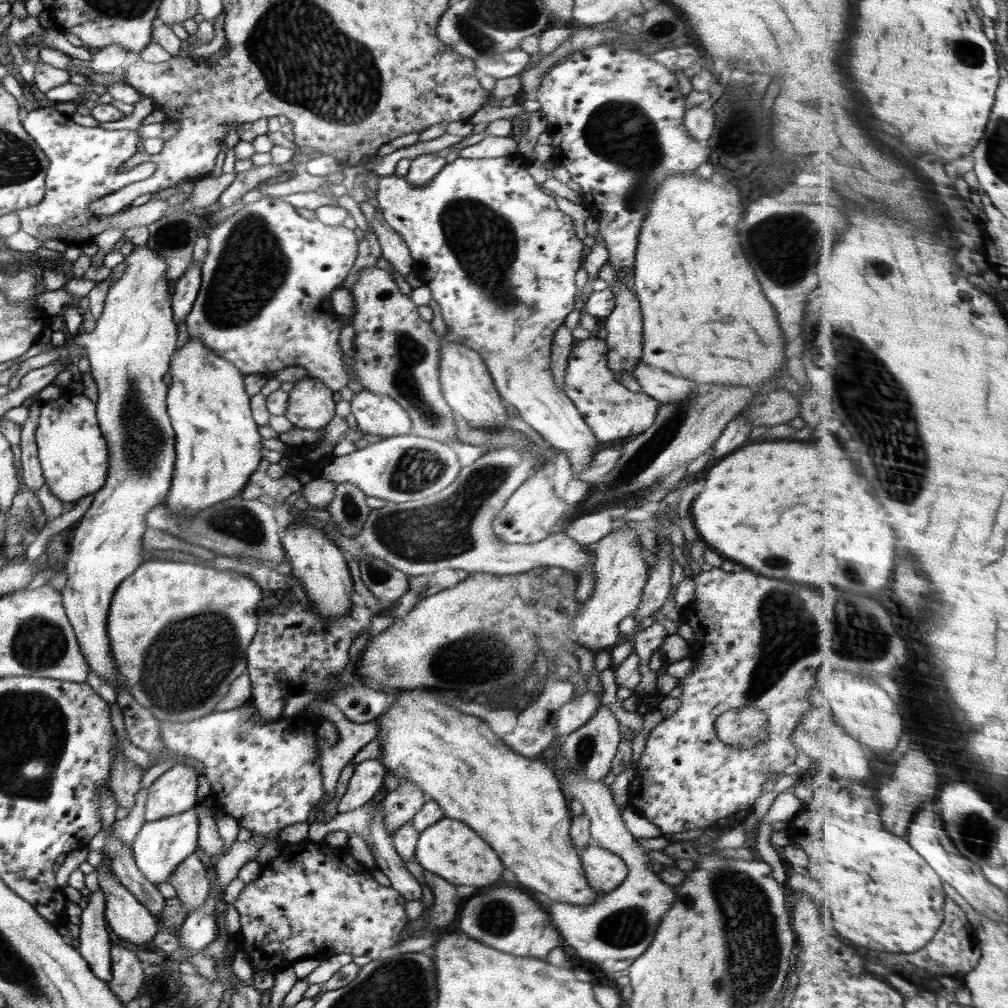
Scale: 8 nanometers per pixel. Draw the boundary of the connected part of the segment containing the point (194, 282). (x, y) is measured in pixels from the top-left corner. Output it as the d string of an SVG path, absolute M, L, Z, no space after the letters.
M192 262L191 267L178 279L176 287L172 289L171 309L175 322L185 320L198 299L201 266L199 262Z

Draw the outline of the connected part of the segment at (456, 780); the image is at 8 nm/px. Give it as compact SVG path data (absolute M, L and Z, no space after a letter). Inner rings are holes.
M427 690L420 695L396 692L395 701L375 720L379 726L379 760L383 762L383 766L396 778L416 784L429 799L437 802L446 818L466 822L480 838L484 838L494 848L502 864L516 874L520 884L534 888L532 891L542 892L552 900L571 905L591 905L603 898L605 893L595 892L586 880L581 858L570 842L570 799L566 796L564 800L560 777L545 763L513 751L490 730L486 721L448 705L438 691Z

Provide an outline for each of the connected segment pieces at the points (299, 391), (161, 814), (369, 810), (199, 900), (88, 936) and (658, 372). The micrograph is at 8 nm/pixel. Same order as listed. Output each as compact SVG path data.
M315 377L298 380L288 394L285 416L296 427L318 430L334 418L333 392Z
M177 763L147 788L145 820L152 822L190 810L197 804L198 774L188 764Z
M383 785L383 788L381 788L381 790L379 790L369 802L352 812L337 813L335 817L326 824L309 822L309 831L306 840L314 843L321 842L324 840L325 835L328 834L328 832L335 830L345 830L347 833L357 832L362 838L364 838L372 856L374 856L377 864L376 869L380 870L380 872L384 872L384 874L388 876L391 882L390 886L394 890L397 890L406 901L421 900L423 897L423 884L420 883L418 879L408 871L408 869L406 869L404 861L396 852L393 843L393 835L388 834L384 824L383 804L381 804L382 800L375 800L378 795L386 796L386 792L388 792L388 790Z
M192 853L186 860L183 860L167 881L176 889L177 897L182 901L183 907L189 914L207 901L212 887L204 863L196 853Z
M102 889L89 894L87 908L82 911L80 935L75 942L77 951L90 965L92 973L106 982L112 982L110 934L106 928L105 894Z
M639 362L633 370L633 376L641 386L641 392L657 400L661 405L688 400L697 385L686 378L672 376L665 370Z

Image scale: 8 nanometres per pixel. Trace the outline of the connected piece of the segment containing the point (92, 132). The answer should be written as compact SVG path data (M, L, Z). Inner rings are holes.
M54 106L30 111L22 124L48 158L44 198L34 206L14 212L20 219L20 229L30 236L38 237L42 225L62 229L85 226L95 216L89 209L94 200L128 184L143 181L156 172L156 165L152 162L118 172L128 159L138 153L136 144L139 136L135 130L109 131L100 127L80 126L70 116L56 111Z

